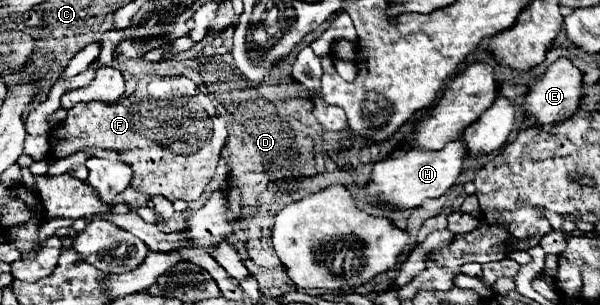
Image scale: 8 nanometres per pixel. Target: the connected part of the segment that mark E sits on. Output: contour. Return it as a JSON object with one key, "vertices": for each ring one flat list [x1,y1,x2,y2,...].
{"vertices":[[560,57,556,63,552,63,548,67,548,71,542,75,542,79,534,87,530,87,530,91,524,99,526,115,534,115,536,123,548,131,554,121,562,121,564,117,570,117,578,111,580,99,582,99,582,87,584,87,582,71,568,57]]}

